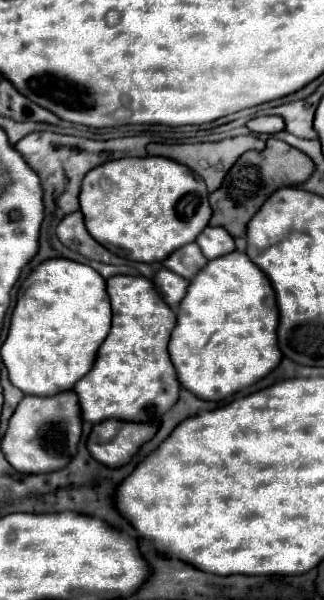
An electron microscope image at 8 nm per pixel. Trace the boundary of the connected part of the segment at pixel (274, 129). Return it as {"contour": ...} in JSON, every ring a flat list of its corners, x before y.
{"contour":[[256,117,248,121,248,127,254,133,280,133,282,129,286,129,286,123,282,117]]}

